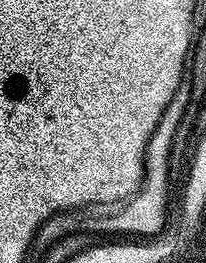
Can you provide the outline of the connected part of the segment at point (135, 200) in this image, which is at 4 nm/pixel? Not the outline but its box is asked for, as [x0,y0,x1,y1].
[98,91,188,239]

